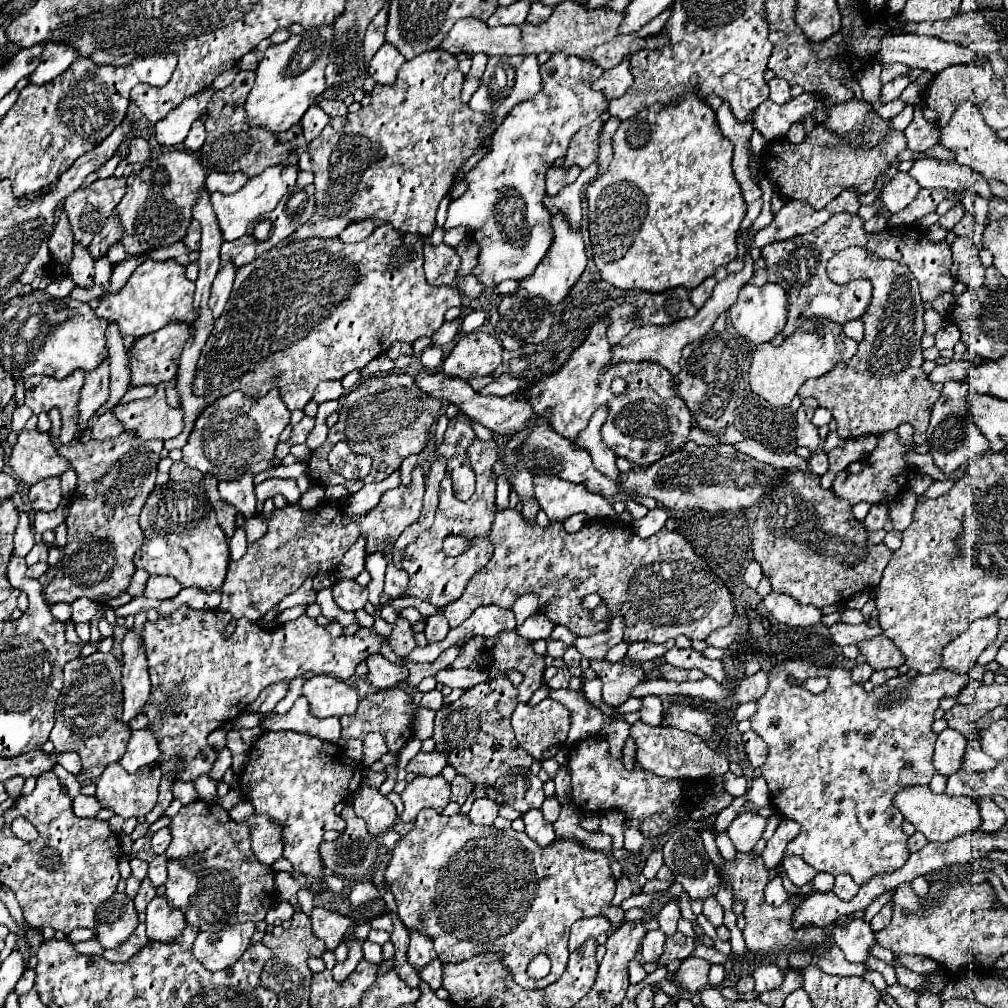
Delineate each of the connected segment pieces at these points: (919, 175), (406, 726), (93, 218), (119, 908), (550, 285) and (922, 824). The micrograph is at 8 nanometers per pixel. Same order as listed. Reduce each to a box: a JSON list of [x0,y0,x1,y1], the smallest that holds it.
[[909,160,995,200],[341,688,417,754],[65,178,126,246],[97,892,137,948],[519,210,587,306],[895,786,979,842]]

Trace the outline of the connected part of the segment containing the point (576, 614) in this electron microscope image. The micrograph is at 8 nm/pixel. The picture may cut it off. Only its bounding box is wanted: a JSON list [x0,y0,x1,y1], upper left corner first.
[443,510,733,644]

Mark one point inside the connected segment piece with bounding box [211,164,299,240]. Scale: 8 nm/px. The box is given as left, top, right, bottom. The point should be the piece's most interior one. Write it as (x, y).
(235, 212)

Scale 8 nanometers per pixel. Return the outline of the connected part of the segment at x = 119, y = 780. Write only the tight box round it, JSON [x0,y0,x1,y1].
[95,764,161,818]

